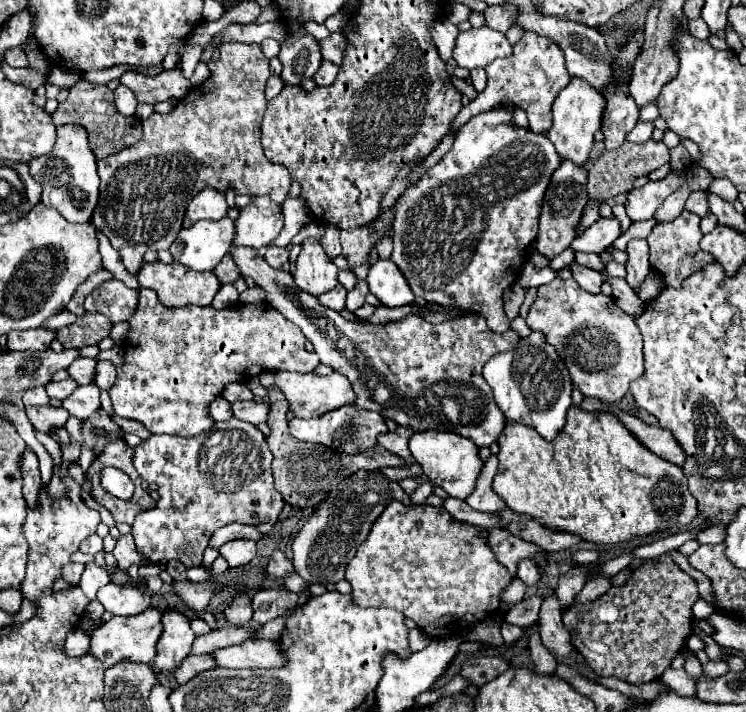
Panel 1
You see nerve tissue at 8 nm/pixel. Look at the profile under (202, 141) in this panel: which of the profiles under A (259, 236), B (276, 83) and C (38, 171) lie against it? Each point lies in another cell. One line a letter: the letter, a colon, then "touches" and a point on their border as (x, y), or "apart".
A: touches (269, 198)
B: touches (265, 88)
C: touches (98, 190)

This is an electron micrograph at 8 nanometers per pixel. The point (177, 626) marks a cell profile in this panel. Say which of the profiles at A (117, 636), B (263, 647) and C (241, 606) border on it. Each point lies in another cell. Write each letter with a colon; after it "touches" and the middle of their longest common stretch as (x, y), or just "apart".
A: touches (158, 638)
B: apart
C: apart

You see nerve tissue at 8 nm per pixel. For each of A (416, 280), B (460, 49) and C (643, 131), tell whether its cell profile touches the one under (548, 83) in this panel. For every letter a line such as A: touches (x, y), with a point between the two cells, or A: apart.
A: touches (485, 111)
B: touches (499, 57)
C: apart

